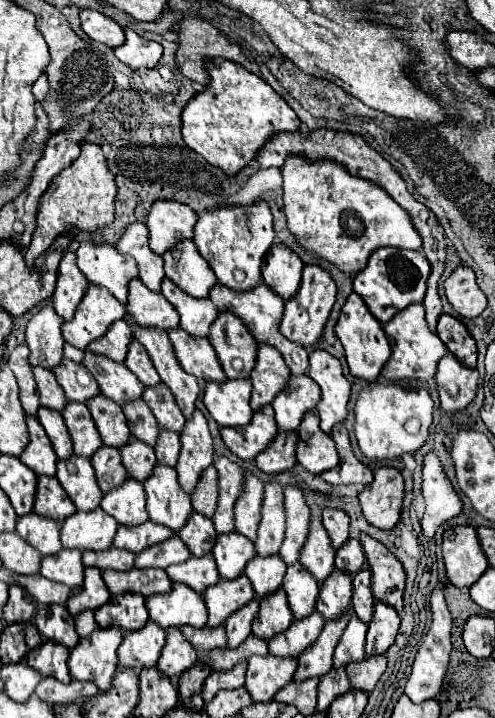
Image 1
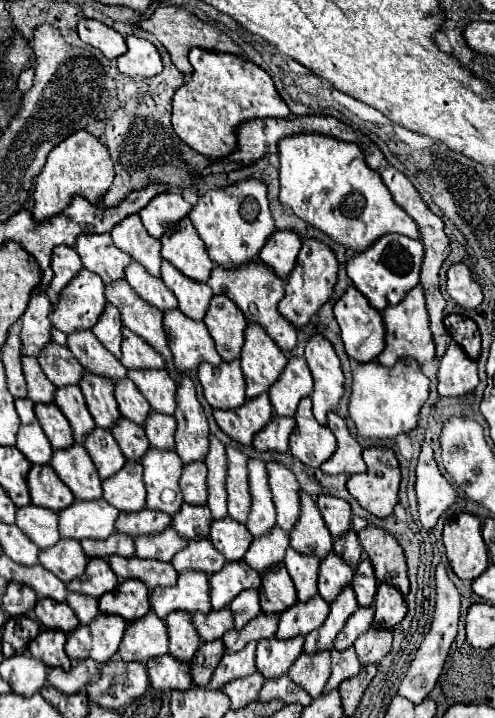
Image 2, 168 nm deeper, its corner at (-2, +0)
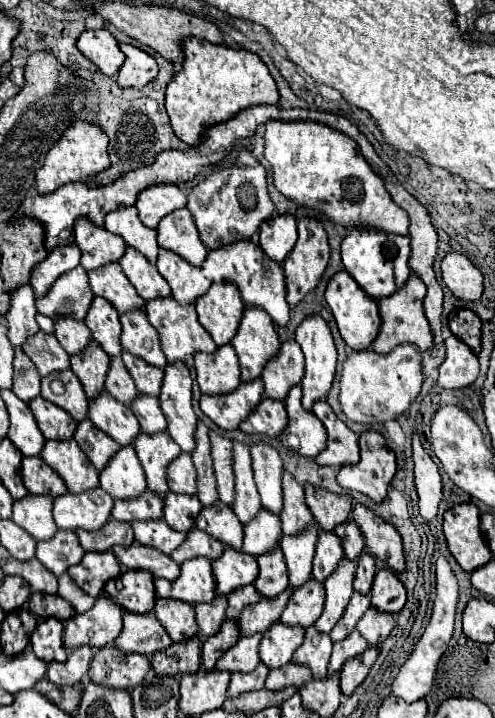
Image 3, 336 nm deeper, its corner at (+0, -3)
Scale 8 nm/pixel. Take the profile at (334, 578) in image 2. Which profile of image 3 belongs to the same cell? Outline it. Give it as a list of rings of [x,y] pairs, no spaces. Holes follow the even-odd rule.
[[[318,531],[318,543],[316,543],[316,553],[312,561],[312,577],[324,583],[324,579],[336,569],[338,561],[344,557],[342,543],[338,535],[332,531]]]

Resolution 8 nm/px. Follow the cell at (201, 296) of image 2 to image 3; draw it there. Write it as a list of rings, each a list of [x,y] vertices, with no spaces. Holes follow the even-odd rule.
[[[158,249],[158,271],[172,287],[172,297],[178,303],[194,303],[200,295],[204,295],[210,289],[210,281],[202,275],[198,267],[190,267],[180,255],[174,255],[172,251]]]

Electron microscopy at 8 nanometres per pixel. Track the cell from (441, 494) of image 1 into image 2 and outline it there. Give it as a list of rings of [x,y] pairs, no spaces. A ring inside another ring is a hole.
[[[426,442],[422,444],[416,466],[416,496],[420,508],[420,522],[426,530],[432,530],[442,512],[446,512],[456,502],[456,490],[440,474],[434,452]]]

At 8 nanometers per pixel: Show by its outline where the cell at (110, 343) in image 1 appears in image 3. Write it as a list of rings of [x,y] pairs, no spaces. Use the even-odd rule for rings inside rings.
[[[96,297],[90,305],[90,311],[84,323],[90,329],[92,339],[96,339],[110,357],[116,357],[122,353],[120,319],[118,319],[118,311],[110,301]]]

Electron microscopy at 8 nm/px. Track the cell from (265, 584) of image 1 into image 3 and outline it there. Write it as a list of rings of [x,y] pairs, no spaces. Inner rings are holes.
[[[258,511],[258,515],[244,525],[244,545],[242,551],[258,557],[274,549],[282,539],[282,523],[280,517],[272,511]]]

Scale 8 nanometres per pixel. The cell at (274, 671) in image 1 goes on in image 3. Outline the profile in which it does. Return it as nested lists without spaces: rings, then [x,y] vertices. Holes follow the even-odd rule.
[[[282,621],[272,623],[262,637],[260,659],[270,669],[284,667],[292,659],[298,645],[302,645],[302,641],[304,641],[302,627],[286,627]]]

